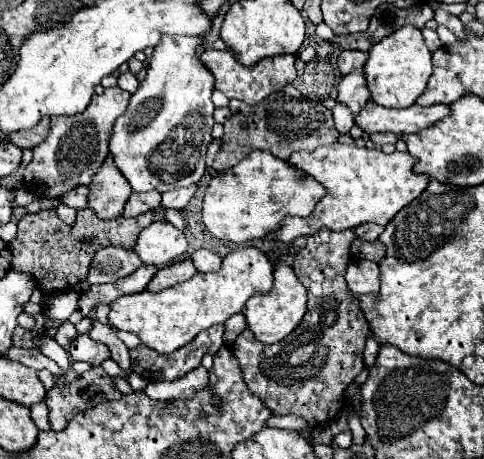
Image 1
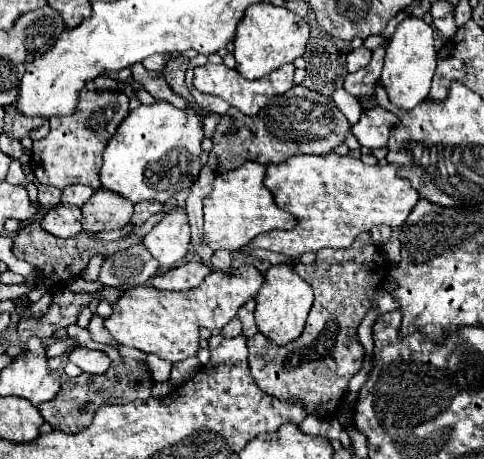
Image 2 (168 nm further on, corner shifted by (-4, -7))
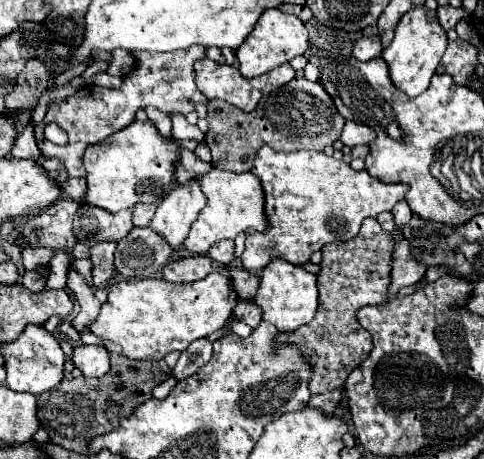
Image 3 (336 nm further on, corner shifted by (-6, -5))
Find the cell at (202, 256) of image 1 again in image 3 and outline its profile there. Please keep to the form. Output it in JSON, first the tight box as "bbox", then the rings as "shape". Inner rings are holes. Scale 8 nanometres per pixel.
{"bbox":[208,241,234,265],"shape":[[[220,241],[220,245],[214,245],[208,253],[214,261],[222,265],[230,265],[234,261],[234,241]]]}

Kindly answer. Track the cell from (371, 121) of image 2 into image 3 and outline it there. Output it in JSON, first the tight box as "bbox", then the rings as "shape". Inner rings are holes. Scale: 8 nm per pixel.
{"bbox":[340,121,376,147],"shape":[[[346,121],[344,125],[344,131],[342,131],[342,137],[340,141],[348,147],[356,147],[356,145],[362,145],[362,143],[372,143],[376,139],[376,131],[364,123],[356,123],[356,121]]]}

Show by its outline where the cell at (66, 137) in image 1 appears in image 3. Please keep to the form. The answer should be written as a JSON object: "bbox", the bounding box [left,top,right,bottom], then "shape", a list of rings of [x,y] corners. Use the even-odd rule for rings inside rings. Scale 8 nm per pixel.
{"bbox":[34,45,208,177],"shape":[[[200,45],[190,47],[190,49],[178,49],[170,53],[132,53],[136,57],[136,69],[130,71],[130,75],[124,77],[124,87],[120,89],[104,89],[96,85],[84,85],[76,95],[66,97],[64,101],[56,101],[48,107],[48,113],[42,123],[34,127],[36,143],[40,153],[50,159],[56,157],[64,163],[68,177],[86,177],[82,155],[88,145],[104,141],[108,135],[120,131],[122,127],[130,125],[134,121],[134,115],[138,109],[144,109],[148,105],[166,111],[166,113],[190,113],[194,111],[194,103],[206,103],[208,99],[196,89],[194,83],[194,61],[204,57],[204,49]],[[48,123],[58,123],[66,135],[68,143],[66,145],[56,145],[44,137],[44,127]]]}

